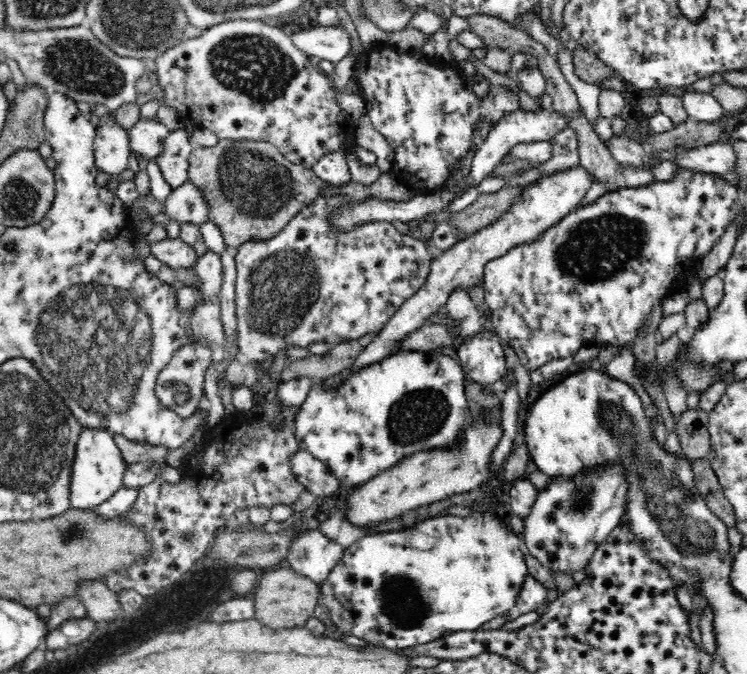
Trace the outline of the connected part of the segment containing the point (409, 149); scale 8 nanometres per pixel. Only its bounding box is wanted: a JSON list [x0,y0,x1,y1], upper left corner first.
[353,50,519,189]

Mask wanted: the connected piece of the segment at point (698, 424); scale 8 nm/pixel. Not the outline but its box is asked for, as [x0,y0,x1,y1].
[674,408,711,459]

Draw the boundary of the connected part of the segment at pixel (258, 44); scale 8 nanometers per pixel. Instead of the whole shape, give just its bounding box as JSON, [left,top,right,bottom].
[155,20,348,168]

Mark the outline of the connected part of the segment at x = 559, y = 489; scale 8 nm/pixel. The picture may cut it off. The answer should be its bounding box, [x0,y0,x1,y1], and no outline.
[522,467,626,575]

